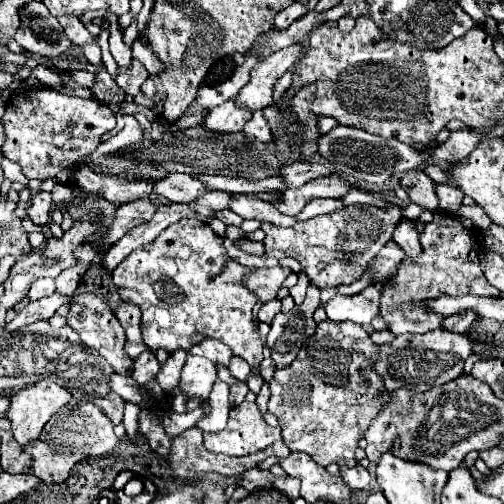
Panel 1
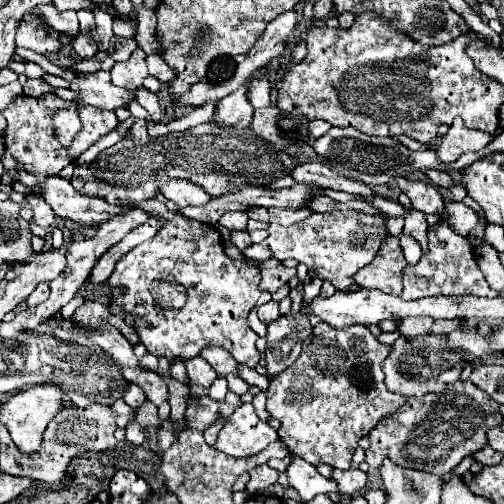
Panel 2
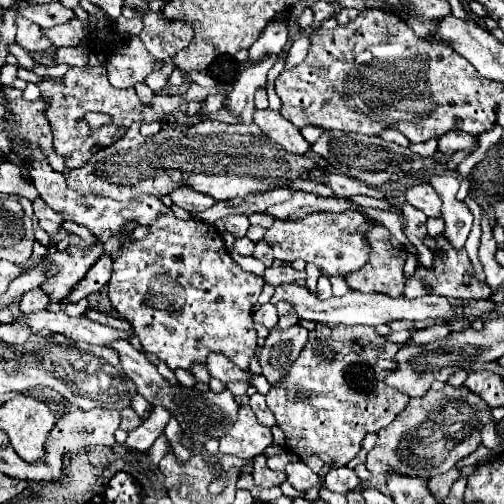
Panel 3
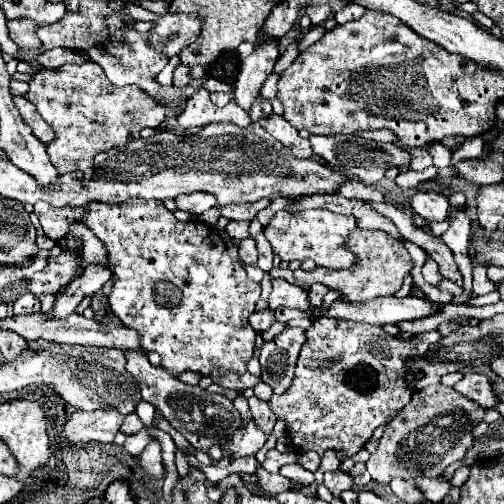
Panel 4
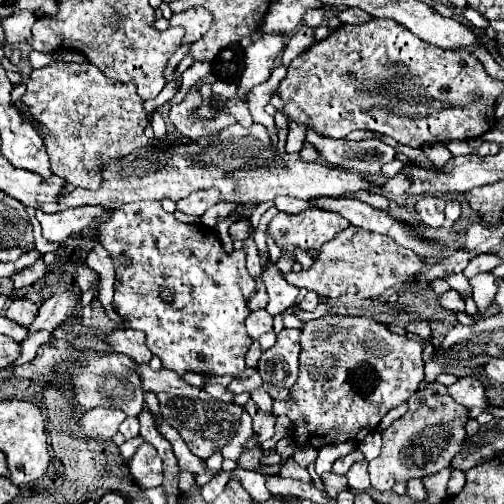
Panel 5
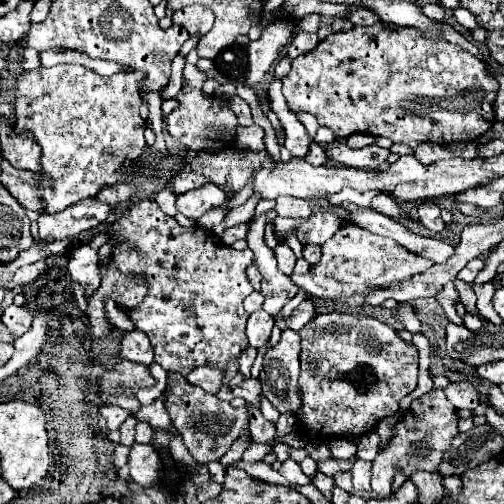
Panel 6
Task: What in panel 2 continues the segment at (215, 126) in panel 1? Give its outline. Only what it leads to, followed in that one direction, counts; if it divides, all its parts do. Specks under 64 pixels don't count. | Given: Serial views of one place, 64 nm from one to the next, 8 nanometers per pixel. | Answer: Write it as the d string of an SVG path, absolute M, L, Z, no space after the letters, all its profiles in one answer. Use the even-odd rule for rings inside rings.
M248 84L240 86L224 100L220 100L212 124L218 124L222 128L248 128L252 122L254 108L248 104L246 92L248 92Z

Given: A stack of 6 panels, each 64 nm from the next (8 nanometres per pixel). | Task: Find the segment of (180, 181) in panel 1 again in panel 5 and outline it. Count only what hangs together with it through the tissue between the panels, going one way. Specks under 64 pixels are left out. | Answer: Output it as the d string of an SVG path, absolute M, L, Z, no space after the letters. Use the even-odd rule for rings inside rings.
M200 190L200 192L192 192L190 196L182 198L176 202L176 208L184 214L194 214L194 216L202 216L210 206L214 206L218 202L218 194L216 190Z

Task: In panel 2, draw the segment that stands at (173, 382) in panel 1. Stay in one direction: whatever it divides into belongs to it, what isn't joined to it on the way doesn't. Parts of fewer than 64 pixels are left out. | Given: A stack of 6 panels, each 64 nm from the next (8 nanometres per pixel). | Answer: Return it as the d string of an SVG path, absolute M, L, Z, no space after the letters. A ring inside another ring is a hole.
M174 360L170 364L170 378L188 384L188 376L186 376L186 368L184 368L184 360Z

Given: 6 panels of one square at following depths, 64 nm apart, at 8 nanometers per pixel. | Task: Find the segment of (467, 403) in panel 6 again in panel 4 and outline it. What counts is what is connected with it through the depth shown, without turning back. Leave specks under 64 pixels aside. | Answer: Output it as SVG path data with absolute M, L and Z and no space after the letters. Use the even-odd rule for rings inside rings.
M466 374L456 386L454 390L458 390L460 394L468 396L470 400L476 400L480 406L484 408L494 408L500 404L492 382L488 380L486 374Z

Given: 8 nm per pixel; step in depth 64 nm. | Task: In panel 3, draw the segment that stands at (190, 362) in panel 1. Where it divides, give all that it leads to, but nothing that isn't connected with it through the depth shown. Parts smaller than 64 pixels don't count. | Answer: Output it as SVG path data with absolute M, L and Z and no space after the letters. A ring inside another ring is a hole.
M192 364L190 374L196 378L196 382L204 382L204 384L208 384L208 382L212 380L212 376L210 376L206 364Z

